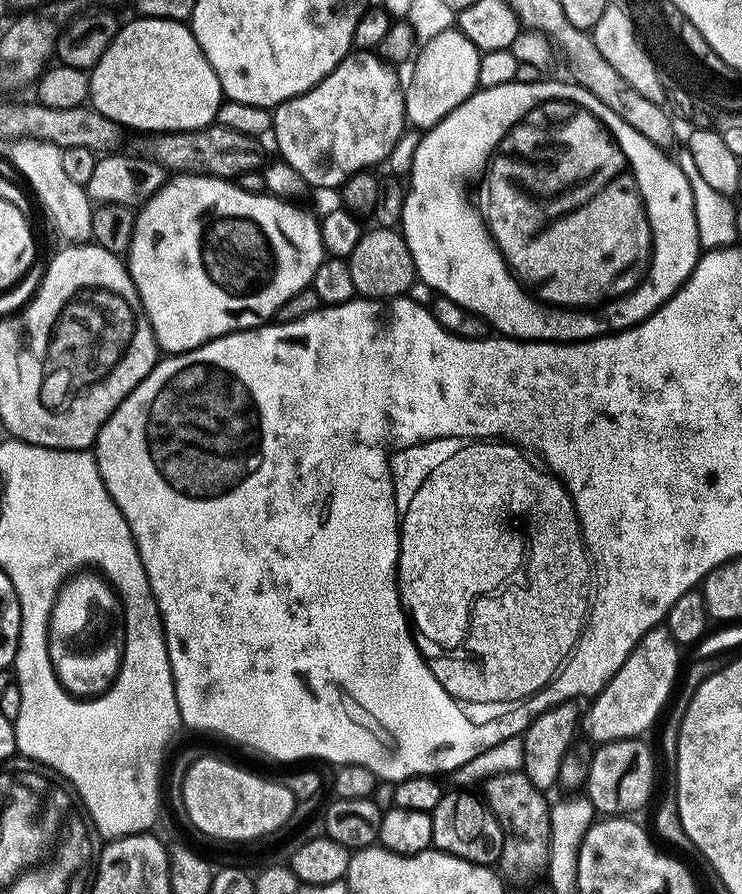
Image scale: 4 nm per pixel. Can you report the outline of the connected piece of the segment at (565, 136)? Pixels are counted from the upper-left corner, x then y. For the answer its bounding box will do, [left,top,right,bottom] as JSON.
[402,78,702,342]

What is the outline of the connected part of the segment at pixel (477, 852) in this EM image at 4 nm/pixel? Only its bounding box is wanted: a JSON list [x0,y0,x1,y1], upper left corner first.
[431,791,504,865]

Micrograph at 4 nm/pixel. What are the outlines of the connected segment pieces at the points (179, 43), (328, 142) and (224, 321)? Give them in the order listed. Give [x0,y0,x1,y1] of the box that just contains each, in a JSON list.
[[88,16,222,132],[271,50,406,189],[126,174,326,354]]

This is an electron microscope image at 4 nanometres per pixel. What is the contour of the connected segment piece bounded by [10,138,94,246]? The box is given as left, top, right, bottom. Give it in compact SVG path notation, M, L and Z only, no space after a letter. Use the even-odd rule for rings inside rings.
M24 138L11 145L10 158L15 168L28 179L27 187L36 191L35 203L44 207L50 223L58 235L72 246L81 246L92 240L92 209L85 185L74 182L63 170L60 149L52 143Z

